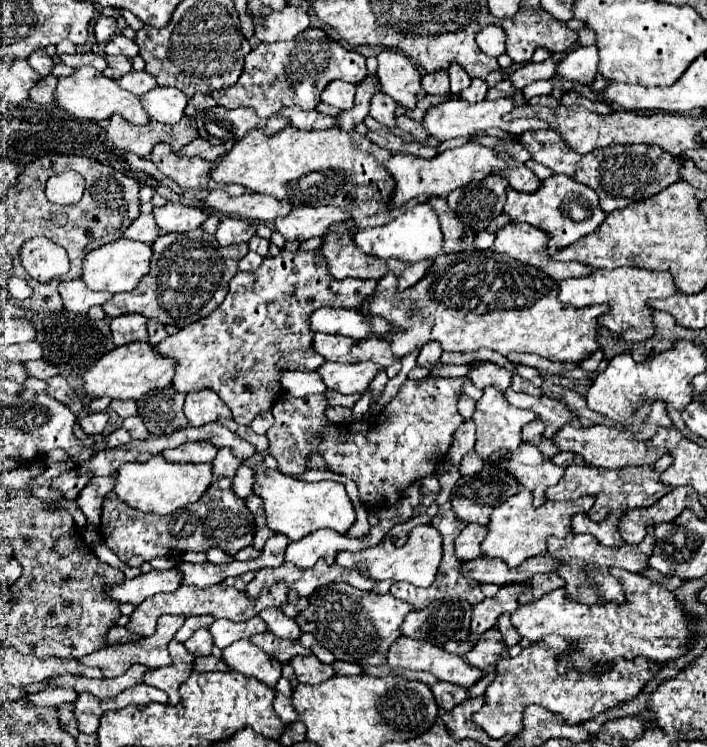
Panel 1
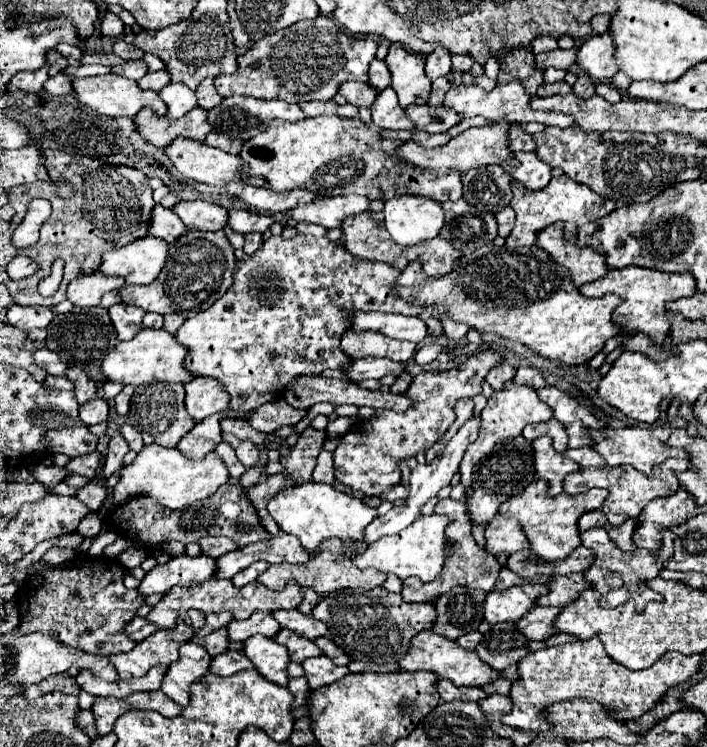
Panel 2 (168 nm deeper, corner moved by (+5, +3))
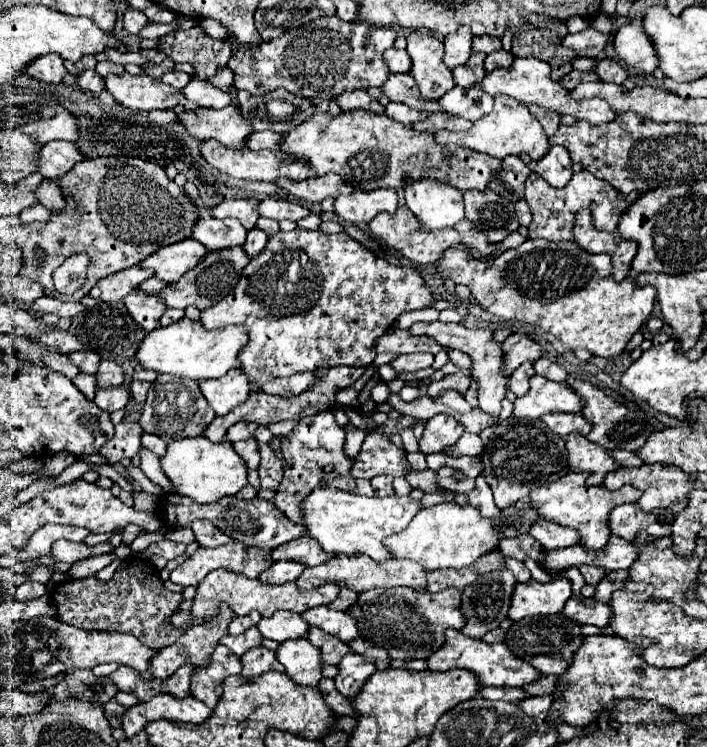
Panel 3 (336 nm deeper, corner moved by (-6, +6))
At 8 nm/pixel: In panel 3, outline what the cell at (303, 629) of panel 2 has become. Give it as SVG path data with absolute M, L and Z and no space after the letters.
M320 606L320 608L310 608L308 612L304 612L302 618L310 626L318 626L330 636L338 636L338 640L350 642L358 638L358 626L354 618L348 616L346 612L338 612L338 610L330 610L328 606Z

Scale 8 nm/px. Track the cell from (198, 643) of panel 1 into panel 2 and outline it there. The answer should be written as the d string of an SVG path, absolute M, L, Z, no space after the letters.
M225 627L213 631L213 633L207 635L207 637L195 637L193 641L195 641L197 645L205 647L205 649L209 651L209 655L219 655L219 653L225 653L225 651L229 649L229 633L227 633Z

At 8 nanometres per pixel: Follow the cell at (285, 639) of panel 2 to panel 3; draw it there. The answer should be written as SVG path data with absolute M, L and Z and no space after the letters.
M310 626L308 630L308 640L312 644L316 644L316 648L320 648L320 656L322 656L322 664L338 664L342 656L352 654L350 646L340 642L336 636L330 636L326 632L322 632L316 626Z

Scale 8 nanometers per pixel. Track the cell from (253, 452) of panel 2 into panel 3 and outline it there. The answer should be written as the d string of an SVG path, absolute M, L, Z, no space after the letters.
M258 444L260 448L260 456L262 456L262 462L260 462L260 484L262 488L270 488L270 490L276 490L280 480L282 480L282 460L274 454L274 450L268 446L268 444Z

